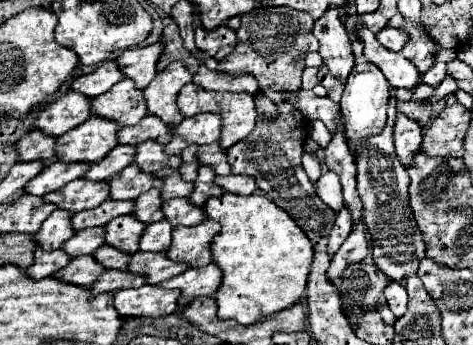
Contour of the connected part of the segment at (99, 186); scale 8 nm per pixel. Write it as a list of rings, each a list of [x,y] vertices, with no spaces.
[[[86,178],[74,180],[66,184],[64,188],[50,192],[44,196],[46,202],[54,202],[58,208],[70,210],[70,212],[80,212],[88,208],[100,206],[104,200],[110,198],[110,188],[108,182],[92,182]]]

